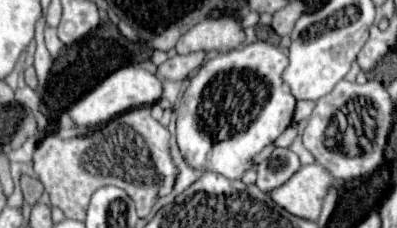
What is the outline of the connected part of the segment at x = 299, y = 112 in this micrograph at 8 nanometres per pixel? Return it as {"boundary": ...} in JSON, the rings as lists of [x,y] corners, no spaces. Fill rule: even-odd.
{"boundary":[[[298,102],[296,104],[296,112],[294,112],[294,122],[306,120],[310,116],[312,108],[314,108],[314,102]]]}

